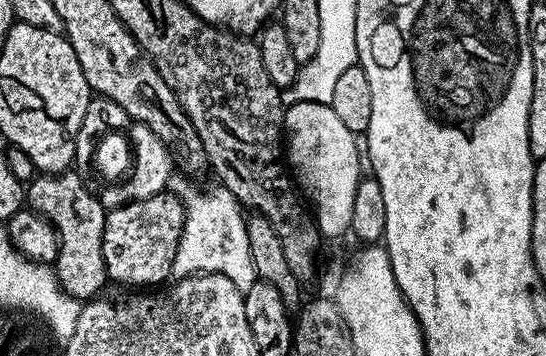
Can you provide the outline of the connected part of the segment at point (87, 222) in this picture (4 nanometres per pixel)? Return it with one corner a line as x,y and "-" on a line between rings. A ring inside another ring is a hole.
63,173
57,177
35,177
26,187
25,206
29,210
38,212
43,219
49,219
58,234
58,256
52,264
54,275
64,291
79,301
90,301
102,286
108,283
102,242
104,241
104,225
106,224
106,208
103,207
101,198
94,195
78,179
73,179
73,174

